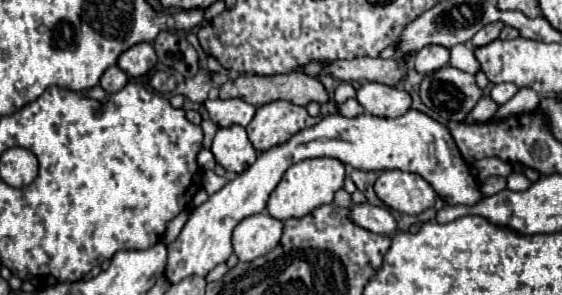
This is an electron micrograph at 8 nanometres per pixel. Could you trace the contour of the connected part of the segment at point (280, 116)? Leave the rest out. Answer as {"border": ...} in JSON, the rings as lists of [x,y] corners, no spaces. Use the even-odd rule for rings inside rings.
{"border":[[[272,101],[258,107],[254,119],[246,127],[246,133],[254,149],[264,153],[270,147],[286,143],[298,131],[316,125],[320,119],[322,115],[308,115],[306,107],[298,107],[288,101]]]}

